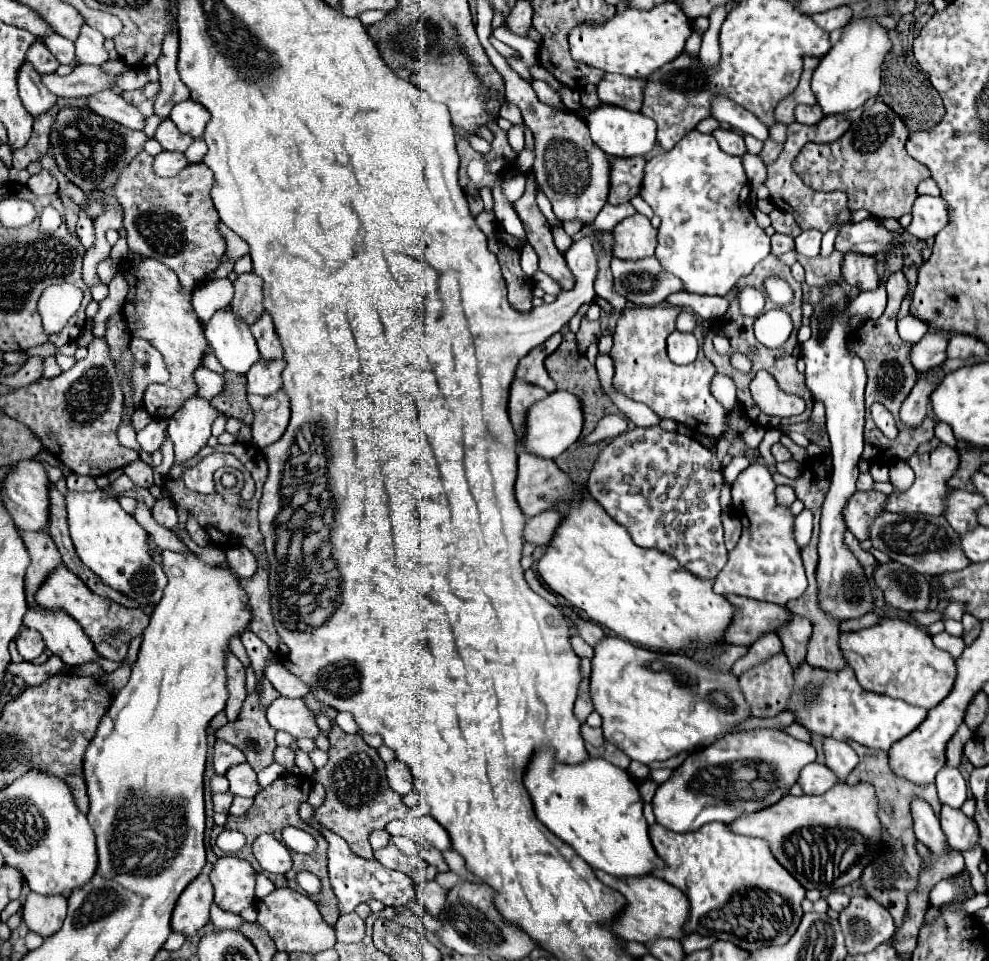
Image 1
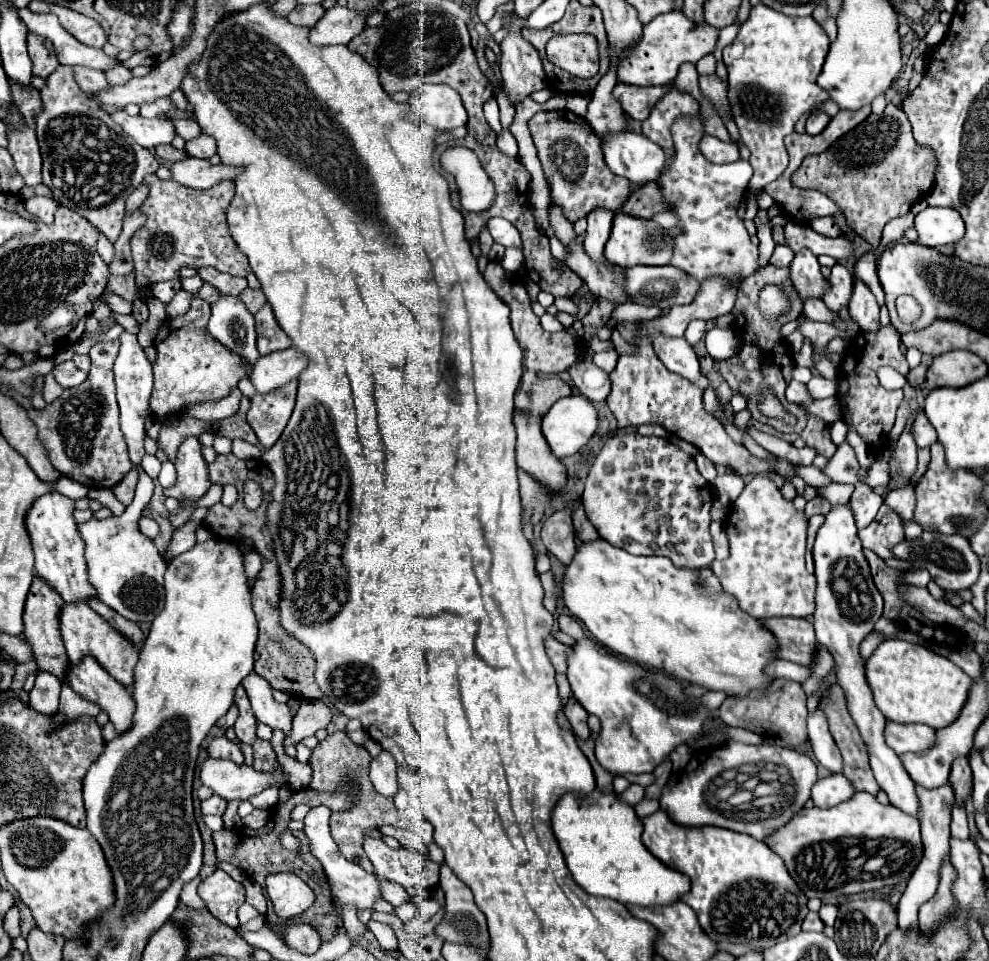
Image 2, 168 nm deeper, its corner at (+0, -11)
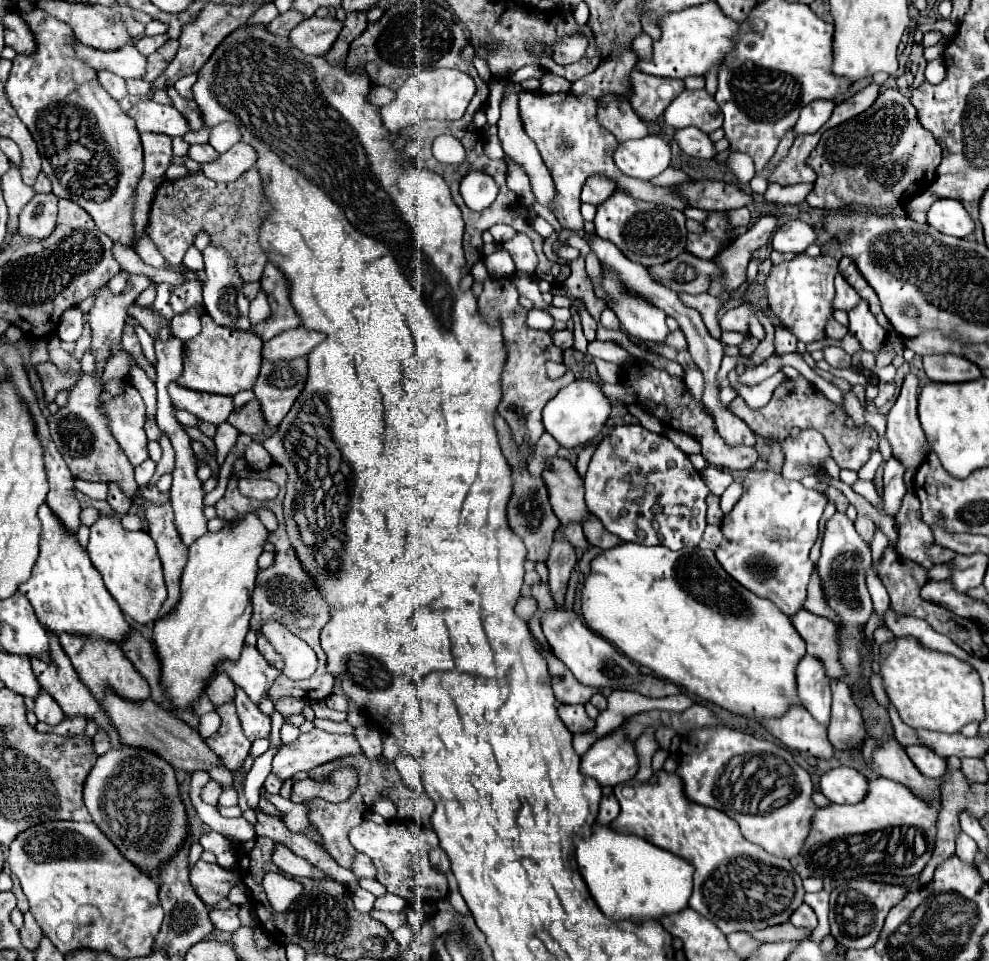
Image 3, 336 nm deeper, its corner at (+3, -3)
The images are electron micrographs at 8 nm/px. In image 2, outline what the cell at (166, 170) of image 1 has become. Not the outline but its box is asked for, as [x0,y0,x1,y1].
[171,159,241,189]

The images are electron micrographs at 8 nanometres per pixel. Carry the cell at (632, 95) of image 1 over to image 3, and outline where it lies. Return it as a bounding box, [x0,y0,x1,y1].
[630,69,684,121]

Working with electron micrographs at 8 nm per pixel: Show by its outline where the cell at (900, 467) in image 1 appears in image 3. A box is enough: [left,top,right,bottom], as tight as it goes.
[926,544,956,565]

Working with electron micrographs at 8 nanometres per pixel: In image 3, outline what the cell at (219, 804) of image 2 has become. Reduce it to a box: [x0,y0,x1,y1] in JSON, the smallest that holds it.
[202,779,222,805]

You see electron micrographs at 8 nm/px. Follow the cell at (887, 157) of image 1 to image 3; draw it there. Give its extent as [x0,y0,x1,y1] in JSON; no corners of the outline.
[806,89,942,211]

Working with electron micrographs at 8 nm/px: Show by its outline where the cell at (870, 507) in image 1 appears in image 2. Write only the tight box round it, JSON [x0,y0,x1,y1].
[859,505,905,559]

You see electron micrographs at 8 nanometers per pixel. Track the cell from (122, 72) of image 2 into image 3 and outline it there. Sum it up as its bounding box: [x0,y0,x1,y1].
[126,79,150,95]

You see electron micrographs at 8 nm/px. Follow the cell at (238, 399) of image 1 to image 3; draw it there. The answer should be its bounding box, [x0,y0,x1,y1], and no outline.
[228,399,276,443]

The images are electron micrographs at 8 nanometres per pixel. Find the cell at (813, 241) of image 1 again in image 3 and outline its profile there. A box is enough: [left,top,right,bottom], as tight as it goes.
[766,253,838,343]

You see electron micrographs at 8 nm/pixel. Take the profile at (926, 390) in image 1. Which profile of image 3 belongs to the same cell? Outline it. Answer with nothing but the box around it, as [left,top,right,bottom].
[884,457,906,515]

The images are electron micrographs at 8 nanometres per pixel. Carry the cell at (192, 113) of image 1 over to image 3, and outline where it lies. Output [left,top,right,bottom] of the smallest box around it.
[188,143,218,163]

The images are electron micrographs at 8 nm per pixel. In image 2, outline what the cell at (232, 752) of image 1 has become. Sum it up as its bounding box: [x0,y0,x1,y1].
[207,737,243,765]

